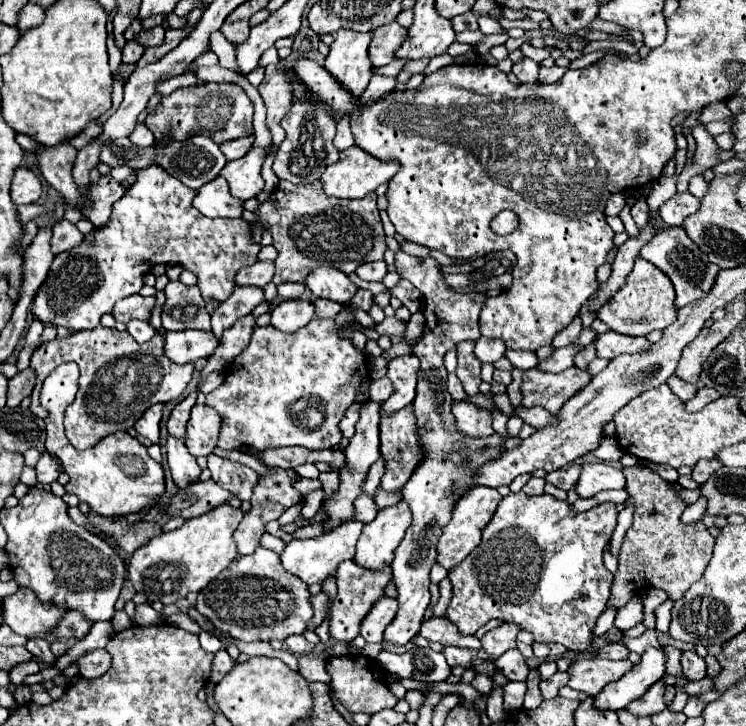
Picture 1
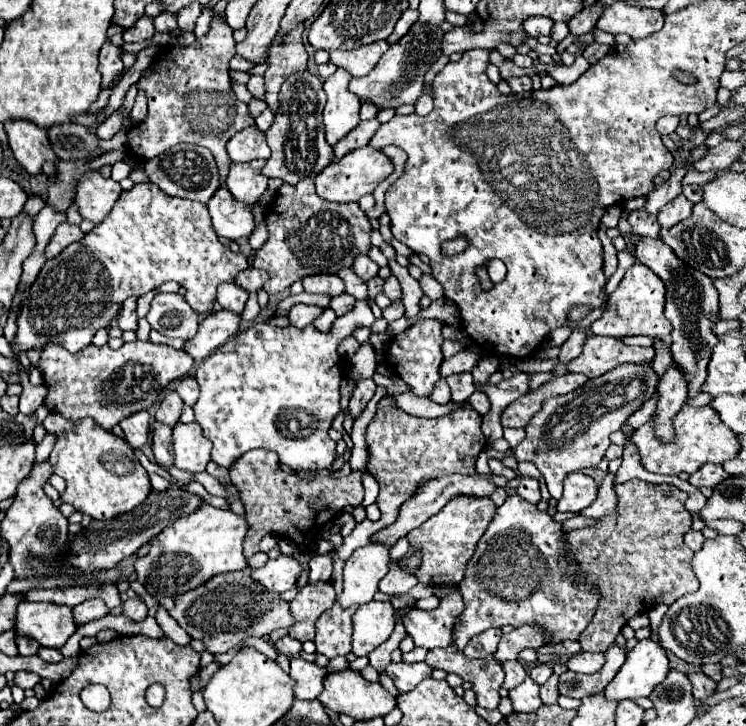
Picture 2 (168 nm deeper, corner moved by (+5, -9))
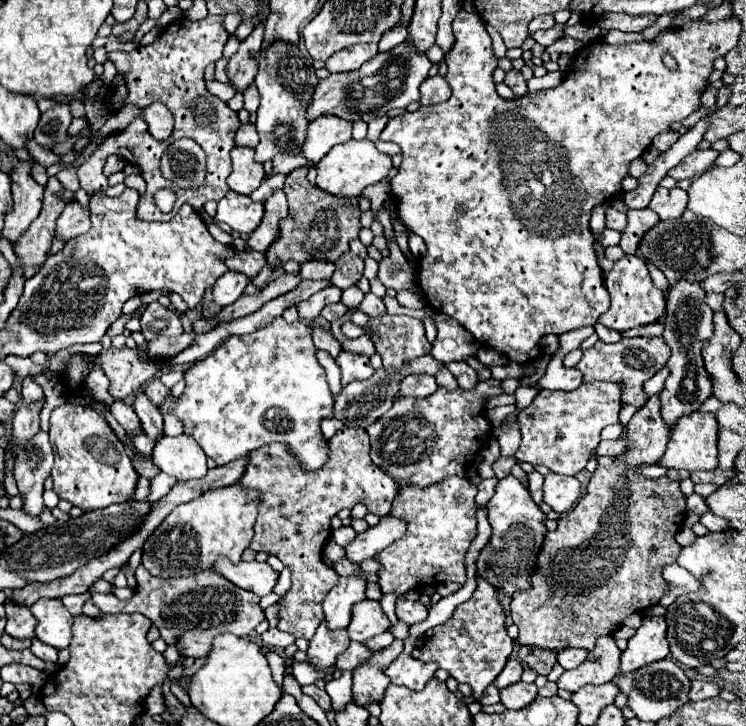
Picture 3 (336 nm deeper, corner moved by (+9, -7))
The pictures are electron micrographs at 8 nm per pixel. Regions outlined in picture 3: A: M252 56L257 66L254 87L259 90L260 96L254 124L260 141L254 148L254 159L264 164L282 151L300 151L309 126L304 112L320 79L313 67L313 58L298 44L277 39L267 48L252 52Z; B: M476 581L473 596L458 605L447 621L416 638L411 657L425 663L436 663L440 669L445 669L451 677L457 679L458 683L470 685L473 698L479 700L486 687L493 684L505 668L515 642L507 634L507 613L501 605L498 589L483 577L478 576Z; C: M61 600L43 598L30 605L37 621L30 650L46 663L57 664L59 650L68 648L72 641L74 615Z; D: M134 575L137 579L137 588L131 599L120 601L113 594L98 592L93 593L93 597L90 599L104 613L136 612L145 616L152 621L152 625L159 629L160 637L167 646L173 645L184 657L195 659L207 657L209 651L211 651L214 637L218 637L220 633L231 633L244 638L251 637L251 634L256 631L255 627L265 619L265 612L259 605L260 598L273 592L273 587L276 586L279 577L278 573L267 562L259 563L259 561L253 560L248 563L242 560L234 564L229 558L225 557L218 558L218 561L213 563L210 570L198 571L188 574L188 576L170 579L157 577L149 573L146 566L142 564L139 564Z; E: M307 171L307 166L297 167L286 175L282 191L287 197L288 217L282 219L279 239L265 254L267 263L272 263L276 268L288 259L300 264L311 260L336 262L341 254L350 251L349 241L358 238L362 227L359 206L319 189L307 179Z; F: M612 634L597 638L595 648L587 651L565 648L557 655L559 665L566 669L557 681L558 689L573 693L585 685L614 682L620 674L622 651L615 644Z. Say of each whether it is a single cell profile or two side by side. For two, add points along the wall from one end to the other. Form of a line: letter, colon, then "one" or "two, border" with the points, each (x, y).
A: one
B: one
C: two, border (34, 638), (38, 638), (58, 650)
D: two, border (209, 570), (216, 572), (241, 588), (251, 590), (259, 598)
E: one
F: two, border (588, 652), (586, 657), (577, 666), (566, 670)

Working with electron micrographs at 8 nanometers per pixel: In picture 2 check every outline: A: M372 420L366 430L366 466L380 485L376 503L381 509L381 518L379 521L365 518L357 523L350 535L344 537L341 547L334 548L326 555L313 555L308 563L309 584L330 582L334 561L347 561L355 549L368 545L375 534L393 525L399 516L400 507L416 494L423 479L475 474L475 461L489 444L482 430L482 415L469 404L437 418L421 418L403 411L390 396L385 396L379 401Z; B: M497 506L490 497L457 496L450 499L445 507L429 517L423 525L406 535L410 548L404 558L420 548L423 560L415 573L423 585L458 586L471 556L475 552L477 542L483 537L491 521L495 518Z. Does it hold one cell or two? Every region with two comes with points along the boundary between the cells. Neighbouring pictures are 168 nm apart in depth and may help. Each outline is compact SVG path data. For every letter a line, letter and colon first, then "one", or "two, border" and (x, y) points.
A: one
B: one

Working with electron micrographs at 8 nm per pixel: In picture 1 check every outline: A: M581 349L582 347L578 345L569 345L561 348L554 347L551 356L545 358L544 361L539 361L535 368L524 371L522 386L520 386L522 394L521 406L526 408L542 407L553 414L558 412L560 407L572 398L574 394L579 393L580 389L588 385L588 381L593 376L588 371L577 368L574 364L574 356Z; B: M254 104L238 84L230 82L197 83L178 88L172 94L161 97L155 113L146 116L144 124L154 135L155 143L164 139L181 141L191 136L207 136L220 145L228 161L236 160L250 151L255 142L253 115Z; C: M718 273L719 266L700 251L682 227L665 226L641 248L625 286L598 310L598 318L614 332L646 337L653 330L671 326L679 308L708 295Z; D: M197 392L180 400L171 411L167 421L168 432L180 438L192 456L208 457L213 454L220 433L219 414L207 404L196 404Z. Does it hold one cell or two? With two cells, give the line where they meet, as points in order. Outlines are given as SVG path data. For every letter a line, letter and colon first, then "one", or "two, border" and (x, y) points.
A: two, border (574, 366), (571, 365), (557, 372), (535, 368)
B: two, border (253, 133), (229, 139), (220, 145)
C: two, border (639, 257), (641, 256), (650, 261), (671, 282), (674, 289), (673, 304), (678, 309)
D: two, border (195, 403), (191, 408), (185, 426), (185, 440)

